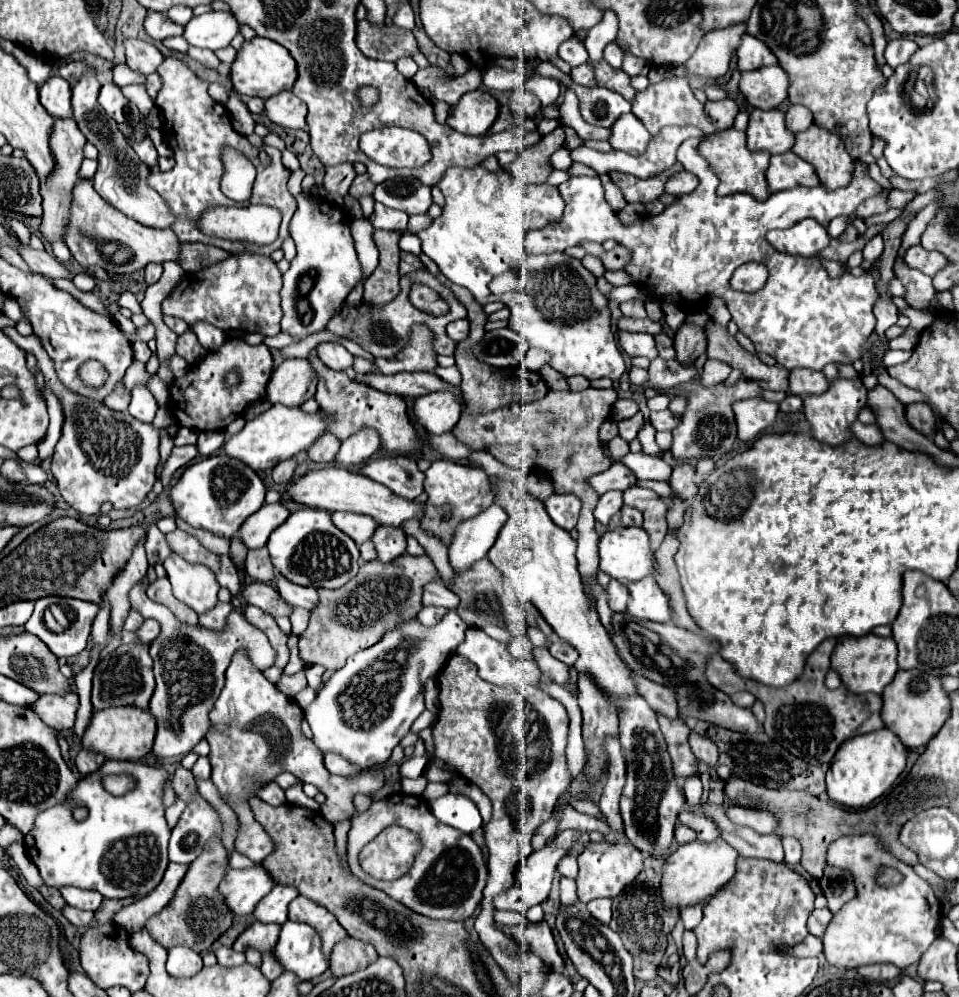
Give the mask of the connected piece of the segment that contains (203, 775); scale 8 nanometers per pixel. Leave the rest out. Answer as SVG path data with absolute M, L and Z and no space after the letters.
M199 757L197 759L197 763L193 765L193 775L195 775L195 779L209 779L209 775L211 775L211 765L209 765L209 759L207 757Z

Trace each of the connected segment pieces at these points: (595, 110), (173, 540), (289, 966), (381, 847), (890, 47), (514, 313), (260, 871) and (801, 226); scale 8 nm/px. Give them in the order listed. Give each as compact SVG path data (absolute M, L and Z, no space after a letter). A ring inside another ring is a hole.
M561 73L561 83L573 87L573 91L577 93L579 111L587 123L593 123L599 127L611 127L619 115L631 111L631 103L611 89L583 87L583 85L571 83L571 77L565 73Z
M175 529L173 533L167 535L167 541L173 547L173 551L179 553L185 561L201 563L201 565L209 567L211 571L219 571L219 559L221 557L217 553L211 553L209 549L205 549L195 537L187 535L185 531Z
M287 921L281 927L273 955L285 971L293 971L299 981L311 981L327 969L317 931L305 923Z
M387 827L377 839L363 847L359 865L375 879L395 879L405 875L419 851L417 837L403 827Z
M893 39L887 43L887 49L885 49L885 59L887 63L895 69L897 65L905 63L915 51L917 51L917 43L913 39Z
M479 165L445 171L437 187L445 195L447 205L439 219L417 233L423 241L423 253L437 263L449 281L467 287L481 305L485 305L487 295L487 301L501 301L509 307L509 327L523 335L531 347L551 351L551 367L565 377L583 375L587 379L609 377L617 381L625 373L625 361L611 331L607 299L599 293L595 275L579 259L563 253L533 255L543 253L533 253L527 247L531 235L541 237L541 229L553 227L549 225L551 219L563 217L565 203L557 187L520 185L513 183L512 178L509 185L509 173L505 173L505 167L501 169L504 171L487 171ZM511 269L519 273L519 289L491 295L489 283L493 277Z
M257 863L255 867L241 871L227 869L225 879L221 879L217 889L233 915L249 915L273 885L275 883L269 873Z
M803 219L789 229L769 231L767 241L781 253L799 257L817 257L831 241L827 229L815 219Z

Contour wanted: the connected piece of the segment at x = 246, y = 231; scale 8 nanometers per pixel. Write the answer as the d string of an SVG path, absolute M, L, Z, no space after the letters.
M269 205L213 207L213 209L201 213L201 219L197 219L197 229L203 231L205 235L209 235L209 237L255 243L255 245L269 245L277 239L279 223L281 223L281 213L275 207L269 207Z

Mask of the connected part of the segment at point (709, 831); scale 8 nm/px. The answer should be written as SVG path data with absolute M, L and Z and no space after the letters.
M683 811L679 815L681 823L691 827L697 833L699 841L713 841L719 839L719 831L717 831L717 823L713 823L713 819L709 819L707 815L699 815L699 813L691 813L691 811Z

